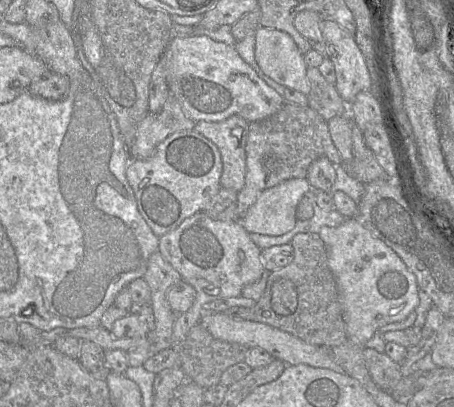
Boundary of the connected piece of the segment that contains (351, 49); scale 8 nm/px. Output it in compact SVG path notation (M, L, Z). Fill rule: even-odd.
M322 18L320 29L335 67L335 87L344 102L351 103L359 92L371 89L371 77L364 57L354 36L333 20Z

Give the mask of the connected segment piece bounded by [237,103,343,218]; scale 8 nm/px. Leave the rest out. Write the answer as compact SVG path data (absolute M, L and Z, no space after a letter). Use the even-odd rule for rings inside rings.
M284 103L281 109L267 119L250 122L246 152L245 185L238 192L238 215L243 218L264 190L292 178L306 178L308 167L319 157L328 158L334 165L342 164L327 121L310 106Z

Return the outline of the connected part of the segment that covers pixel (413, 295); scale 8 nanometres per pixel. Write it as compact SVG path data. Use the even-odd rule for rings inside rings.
M346 218L337 227L321 227L319 236L325 244L327 264L336 282L347 339L365 346L380 327L400 322L415 310L419 303L416 277L391 248L374 237L354 218Z

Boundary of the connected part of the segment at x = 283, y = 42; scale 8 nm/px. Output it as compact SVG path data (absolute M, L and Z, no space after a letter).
M261 26L254 34L255 59L264 74L287 88L308 95L308 67L292 37L285 32Z

